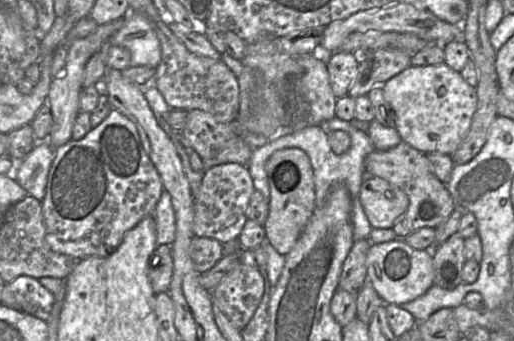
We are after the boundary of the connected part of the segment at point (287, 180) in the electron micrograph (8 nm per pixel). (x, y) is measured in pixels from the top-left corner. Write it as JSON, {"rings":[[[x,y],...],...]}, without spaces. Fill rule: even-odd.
{"rings":[[[299,148],[276,150],[265,164],[269,186],[269,215],[264,229],[275,250],[286,255],[294,246],[316,208],[313,168],[308,155]]]}

